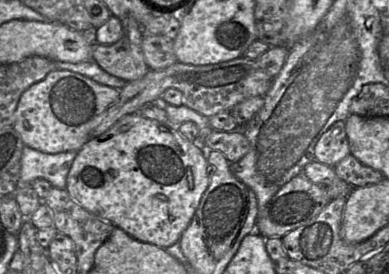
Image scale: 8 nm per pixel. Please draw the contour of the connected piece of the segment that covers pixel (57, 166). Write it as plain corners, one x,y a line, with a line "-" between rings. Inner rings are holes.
25,146
21,159
20,184
44,179
53,187
66,190
67,175
76,155
76,151
48,154

